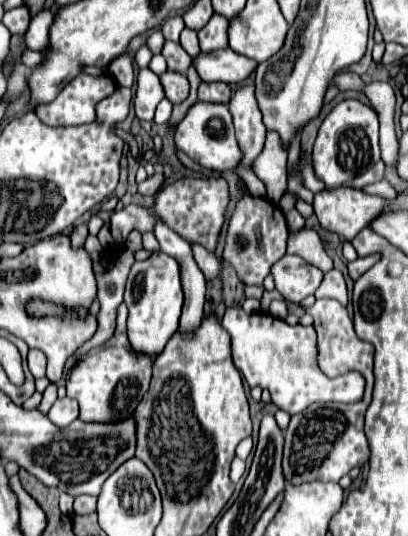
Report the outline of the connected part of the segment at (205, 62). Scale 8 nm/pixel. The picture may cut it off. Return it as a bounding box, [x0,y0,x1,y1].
[195,48,257,84]

